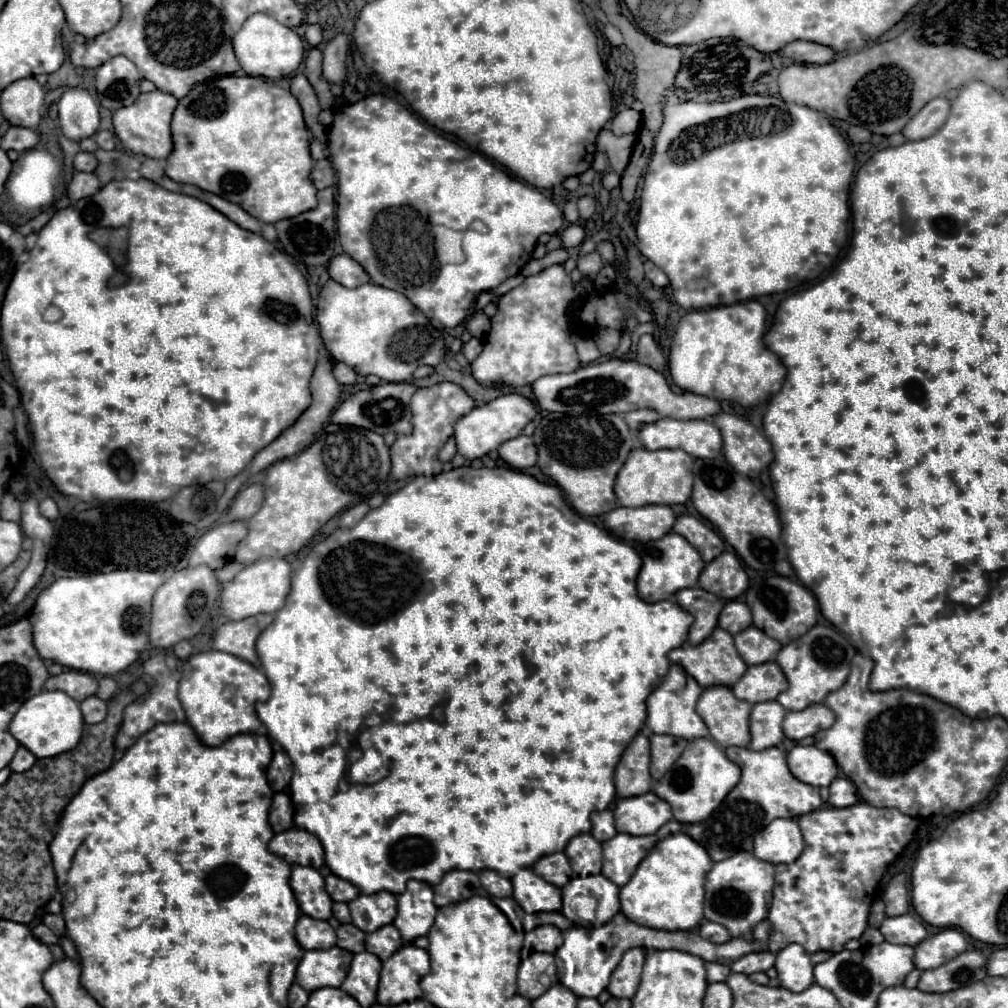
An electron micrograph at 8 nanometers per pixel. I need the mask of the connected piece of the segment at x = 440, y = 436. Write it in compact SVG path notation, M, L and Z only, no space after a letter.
M437 383L427 389L419 389L411 399L413 409L413 435L397 437L391 447L391 475L393 479L405 479L409 475L437 475L443 463L437 459L439 449L453 435L453 427L459 417L473 409L473 399L455 383Z

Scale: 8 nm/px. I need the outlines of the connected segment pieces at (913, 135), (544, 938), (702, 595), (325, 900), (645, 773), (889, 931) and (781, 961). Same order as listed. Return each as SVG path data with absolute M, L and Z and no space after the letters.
M937 97L933 101L929 101L905 127L903 127L903 135L907 141L923 141L931 135L935 135L935 131L945 123L949 115L949 101L945 97Z
M541 925L535 927L533 931L525 933L525 947L523 953L527 951L543 951L543 953L555 953L563 945L563 933L555 925Z
M691 587L691 589L681 589L677 593L677 603L693 615L693 625L689 629L689 643L699 645L703 643L713 629L717 627L717 617L723 609L723 599L715 597L713 593L707 593L701 587Z
M295 865L291 873L291 889L301 907L301 913L313 919L329 919L333 901L325 891L323 877L313 867Z
M641 731L625 749L617 769L615 769L615 787L619 797L635 797L639 793L651 791L649 775L649 737Z
M909 913L899 915L899 917L885 917L879 931L883 933L883 937L887 941L891 941L895 945L911 945L913 947L927 937L925 923L915 919Z
M789 943L777 953L775 969L779 973L781 987L789 991L799 993L813 983L813 963L809 961L809 953L797 943Z

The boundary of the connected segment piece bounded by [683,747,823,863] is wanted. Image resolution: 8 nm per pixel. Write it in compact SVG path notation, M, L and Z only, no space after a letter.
M729 747L727 757L739 765L741 781L737 787L723 799L719 809L701 823L683 825L683 831L703 845L711 857L711 861L723 861L733 857L739 851L753 851L751 841L761 827L769 825L777 817L801 817L803 813L811 813L823 805L819 797L819 789L807 783L801 783L789 773L785 751L779 747L769 747L765 751L751 751L747 747Z

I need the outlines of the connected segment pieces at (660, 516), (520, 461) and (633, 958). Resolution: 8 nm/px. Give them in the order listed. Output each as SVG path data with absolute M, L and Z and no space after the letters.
M645 505L639 509L617 507L605 515L605 527L627 541L655 541L671 531L677 515L667 505Z
M519 435L511 441L505 441L499 447L499 457L515 469L527 469L527 467L535 465L537 463L537 449L535 449L533 437Z
M629 949L625 951L623 959L619 961L619 965L615 967L615 971L611 973L611 983L607 987L607 991L613 997L625 997L631 999L639 987L639 977L641 977L641 969L645 963L645 953L643 949Z

